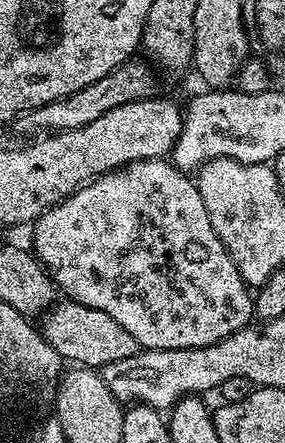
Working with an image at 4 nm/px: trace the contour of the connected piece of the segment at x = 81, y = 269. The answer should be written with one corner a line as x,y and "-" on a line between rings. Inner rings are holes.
170,159
135,160
132,164
125,164
114,171
106,172
104,176
98,176
91,183
77,189
72,196
66,196
60,204
54,204
46,212
42,212
38,220
34,221
34,228
33,255
53,277
56,289
68,301
75,301
92,307
93,310
101,310
109,314
114,322
124,327
136,339
140,349
185,350
213,346
252,323
255,315
252,289
241,278
237,266
233,266
233,258
225,250
221,238
217,238
217,230
213,230
209,222
209,210
205,210
205,202
201,202
198,183
190,175
175,167

